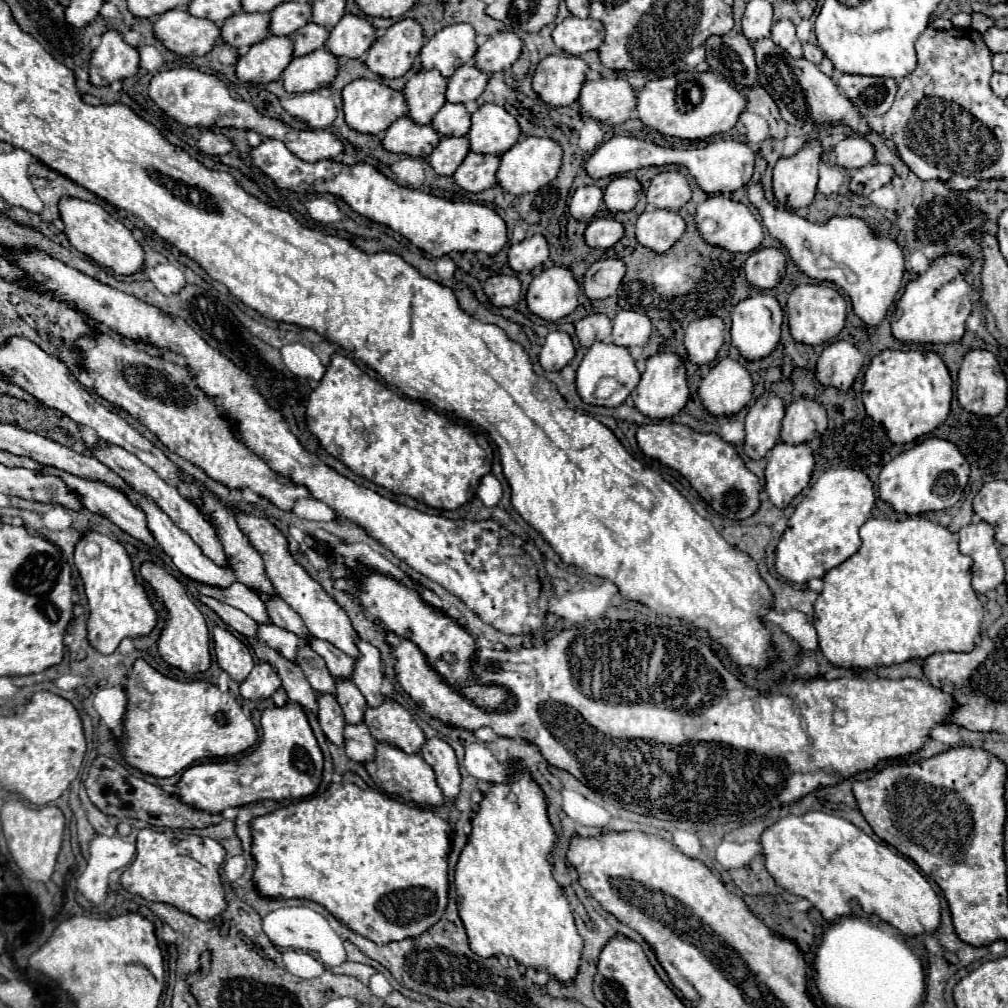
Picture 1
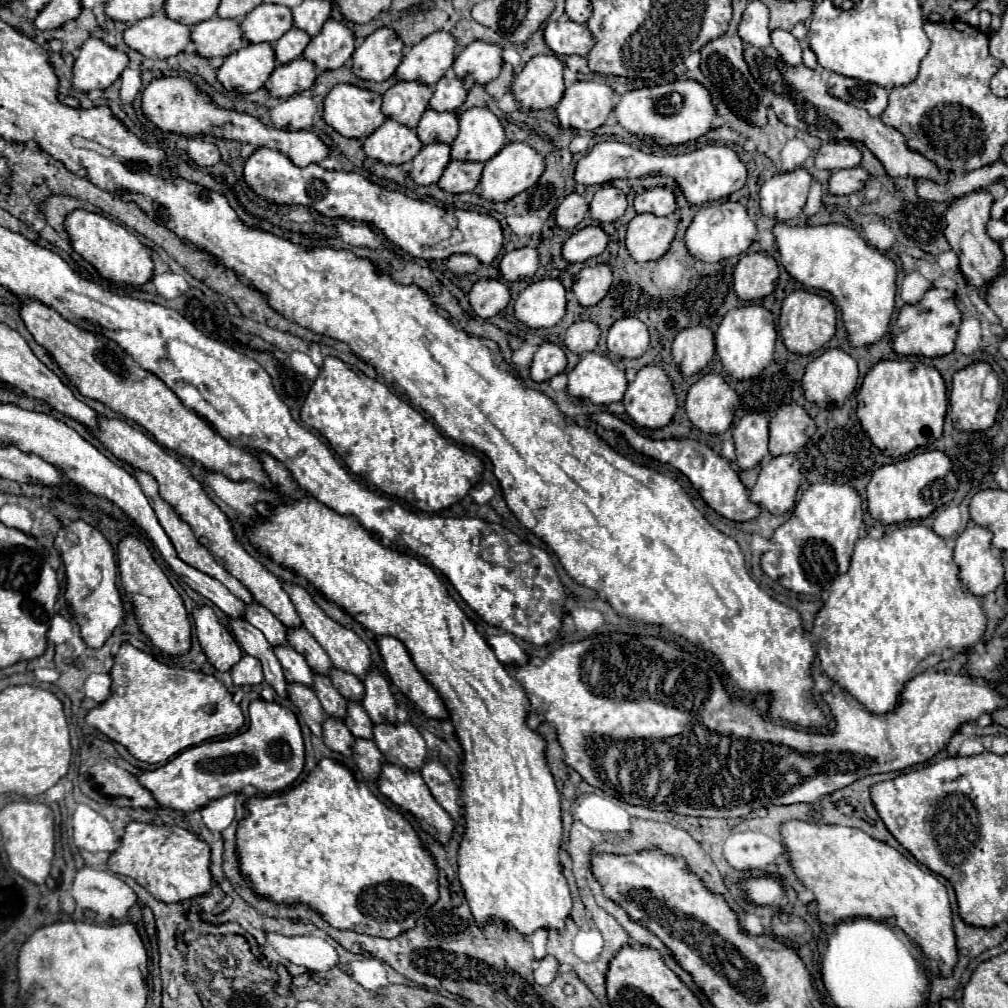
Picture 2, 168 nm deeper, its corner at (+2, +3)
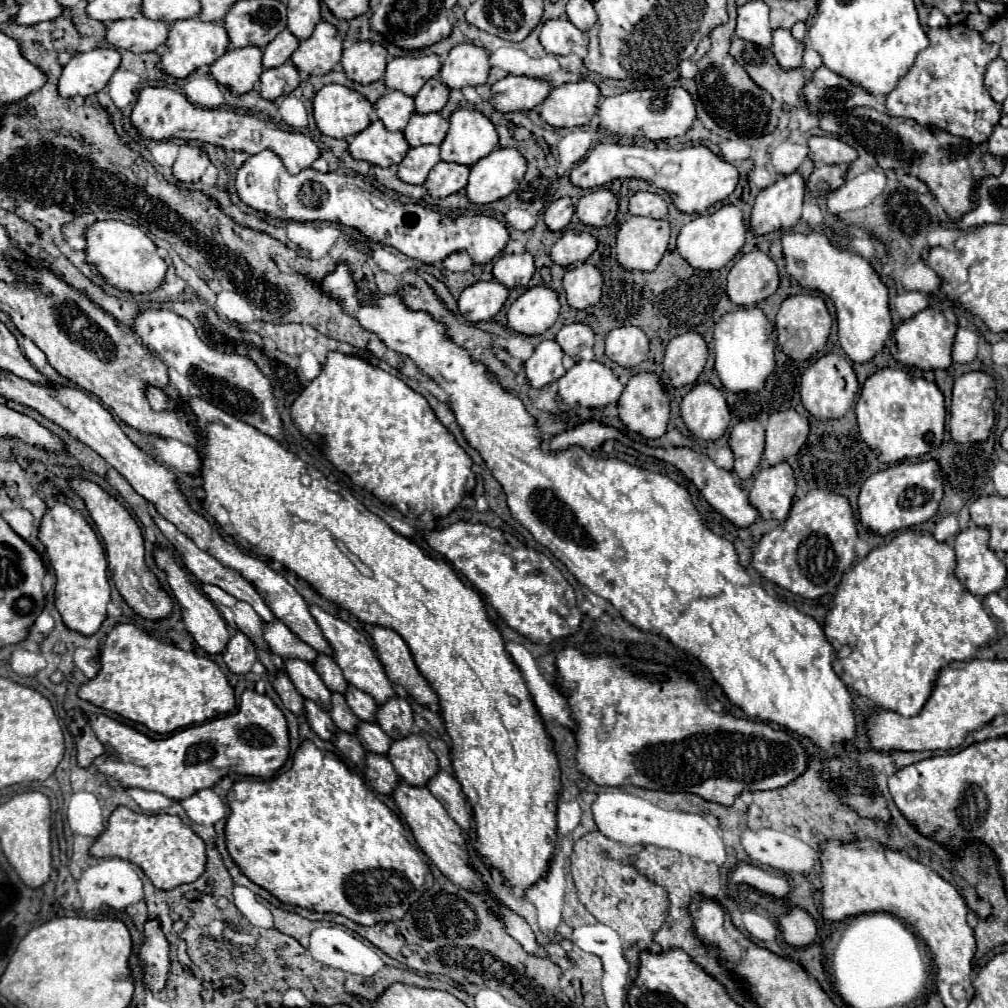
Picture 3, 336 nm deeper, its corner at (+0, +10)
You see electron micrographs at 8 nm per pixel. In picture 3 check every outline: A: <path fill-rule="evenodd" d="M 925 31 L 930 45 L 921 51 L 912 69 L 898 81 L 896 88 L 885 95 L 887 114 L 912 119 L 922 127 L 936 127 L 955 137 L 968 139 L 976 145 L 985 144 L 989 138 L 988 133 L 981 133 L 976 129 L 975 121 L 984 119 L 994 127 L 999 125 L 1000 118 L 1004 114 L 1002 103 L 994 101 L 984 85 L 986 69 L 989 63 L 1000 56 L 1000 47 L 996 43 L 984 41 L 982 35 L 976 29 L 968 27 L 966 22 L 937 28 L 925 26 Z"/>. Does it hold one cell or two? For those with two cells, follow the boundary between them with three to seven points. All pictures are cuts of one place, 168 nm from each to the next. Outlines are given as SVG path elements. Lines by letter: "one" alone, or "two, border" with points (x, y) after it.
A: one

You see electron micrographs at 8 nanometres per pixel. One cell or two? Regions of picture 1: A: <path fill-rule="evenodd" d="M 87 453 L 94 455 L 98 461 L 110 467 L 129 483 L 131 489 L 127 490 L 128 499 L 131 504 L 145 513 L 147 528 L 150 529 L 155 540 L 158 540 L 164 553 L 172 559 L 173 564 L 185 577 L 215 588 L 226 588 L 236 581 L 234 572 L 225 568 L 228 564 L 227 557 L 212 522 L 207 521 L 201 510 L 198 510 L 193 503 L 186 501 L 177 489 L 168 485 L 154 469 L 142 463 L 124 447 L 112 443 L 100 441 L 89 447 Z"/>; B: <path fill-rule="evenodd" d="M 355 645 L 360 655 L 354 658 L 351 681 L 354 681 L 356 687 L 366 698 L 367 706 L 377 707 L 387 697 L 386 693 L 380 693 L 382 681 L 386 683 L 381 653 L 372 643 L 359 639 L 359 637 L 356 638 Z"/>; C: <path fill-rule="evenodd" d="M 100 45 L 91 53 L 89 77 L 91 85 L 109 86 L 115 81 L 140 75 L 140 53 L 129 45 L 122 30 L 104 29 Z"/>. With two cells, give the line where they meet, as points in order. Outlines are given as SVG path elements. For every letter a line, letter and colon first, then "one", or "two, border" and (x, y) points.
A: two, border (131, 488), (147, 496), (207, 556), (219, 566), (224, 567)
B: one
C: one

